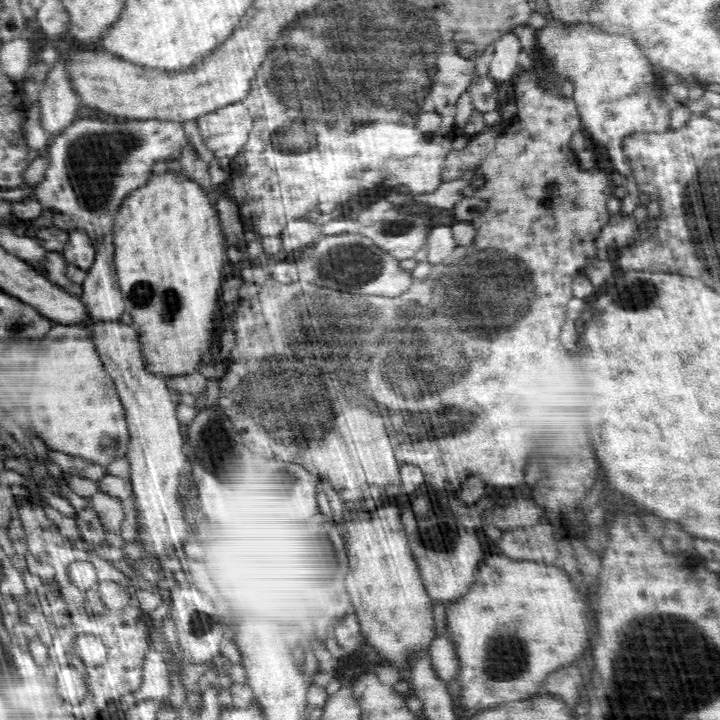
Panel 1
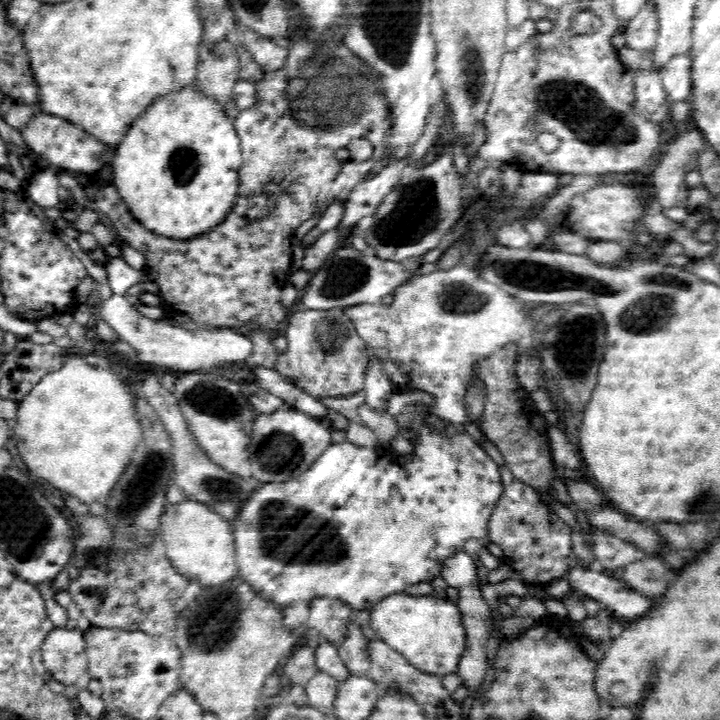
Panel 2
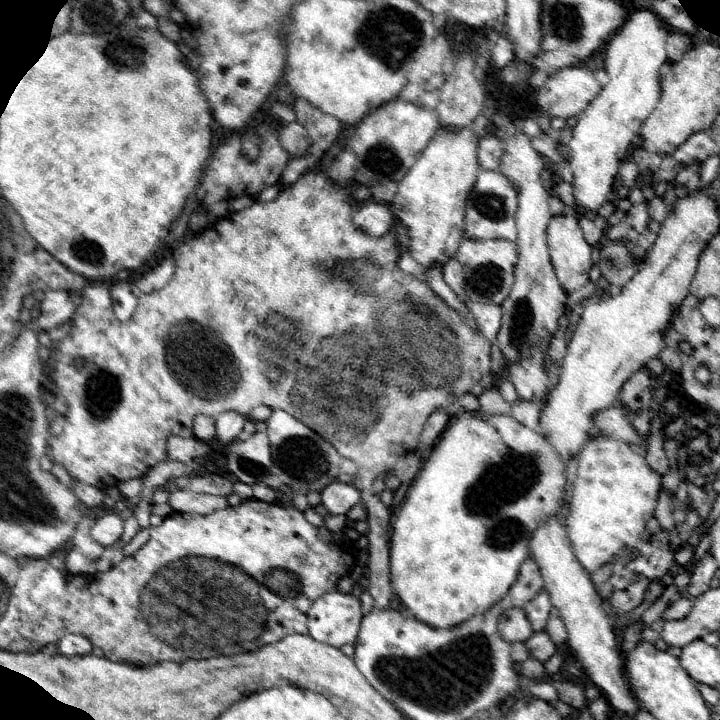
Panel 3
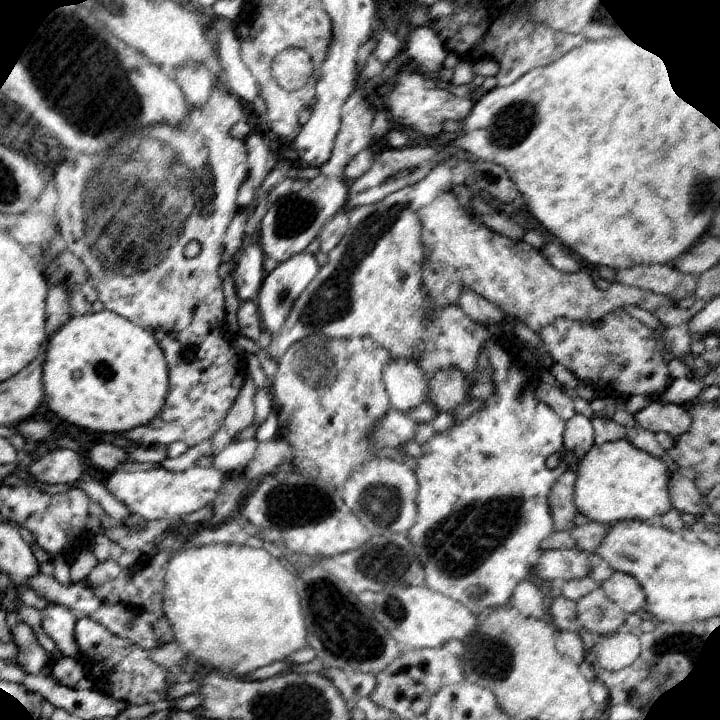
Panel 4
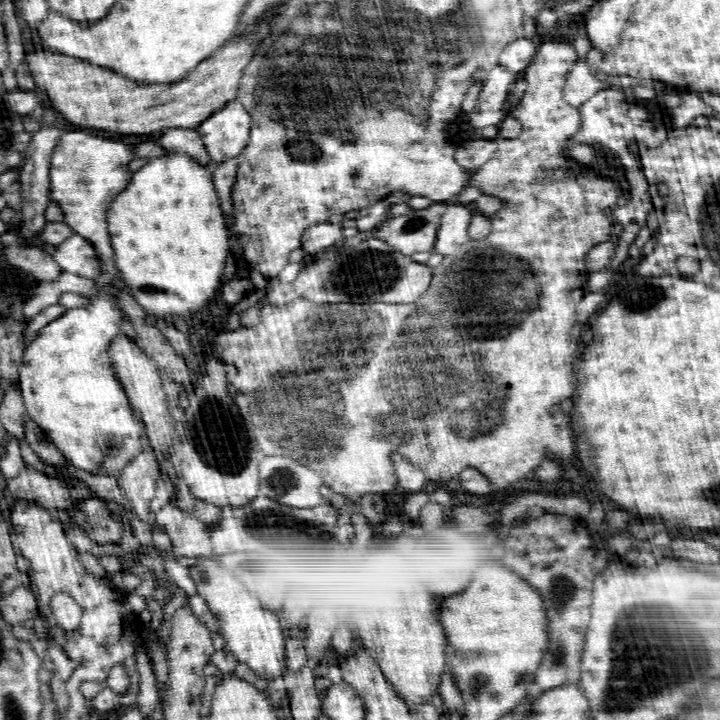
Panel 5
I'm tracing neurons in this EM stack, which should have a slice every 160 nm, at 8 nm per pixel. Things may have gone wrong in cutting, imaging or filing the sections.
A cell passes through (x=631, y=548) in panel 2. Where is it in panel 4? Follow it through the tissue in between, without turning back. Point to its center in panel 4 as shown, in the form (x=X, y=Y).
(x=462, y=251)

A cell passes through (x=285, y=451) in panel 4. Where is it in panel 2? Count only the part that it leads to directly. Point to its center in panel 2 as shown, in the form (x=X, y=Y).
(x=298, y=399)

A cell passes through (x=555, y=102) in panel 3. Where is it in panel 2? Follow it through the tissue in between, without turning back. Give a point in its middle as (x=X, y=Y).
(x=355, y=698)

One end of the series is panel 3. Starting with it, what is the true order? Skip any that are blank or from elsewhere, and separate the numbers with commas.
3, 1, 5, 4, 2

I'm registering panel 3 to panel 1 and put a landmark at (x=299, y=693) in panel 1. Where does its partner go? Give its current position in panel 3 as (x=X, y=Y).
(x=591, y=135)

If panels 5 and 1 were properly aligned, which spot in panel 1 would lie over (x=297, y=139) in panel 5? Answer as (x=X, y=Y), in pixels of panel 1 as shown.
(x=293, y=133)

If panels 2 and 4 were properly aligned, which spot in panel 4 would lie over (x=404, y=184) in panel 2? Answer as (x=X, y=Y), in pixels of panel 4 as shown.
(x=259, y=201)

